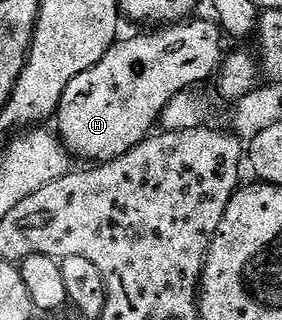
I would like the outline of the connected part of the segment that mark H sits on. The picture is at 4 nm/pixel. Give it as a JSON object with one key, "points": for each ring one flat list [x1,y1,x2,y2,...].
{"points":[[197,18,152,30,155,31,152,35,120,38,109,49,109,53,105,53,105,57,101,57,101,61,93,65,93,69,85,69,85,73,77,73,77,77,69,81,59,102,57,131,63,146,76,160,88,159,86,162,91,165,112,163,117,157,129,153,129,149,136,147,156,130,163,110,169,105,169,101,173,101,173,97,190,92,195,89,191,87,205,82,206,79,216,78,225,58,225,32,214,18]]}

